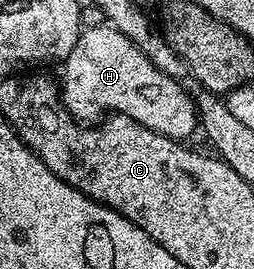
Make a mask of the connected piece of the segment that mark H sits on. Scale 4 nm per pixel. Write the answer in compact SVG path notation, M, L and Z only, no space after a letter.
M109 23L82 28L75 47L63 59L65 70L59 76L59 92L65 109L81 123L93 123L100 109L122 113L143 127L184 142L198 128L197 106L180 80L169 77Z

